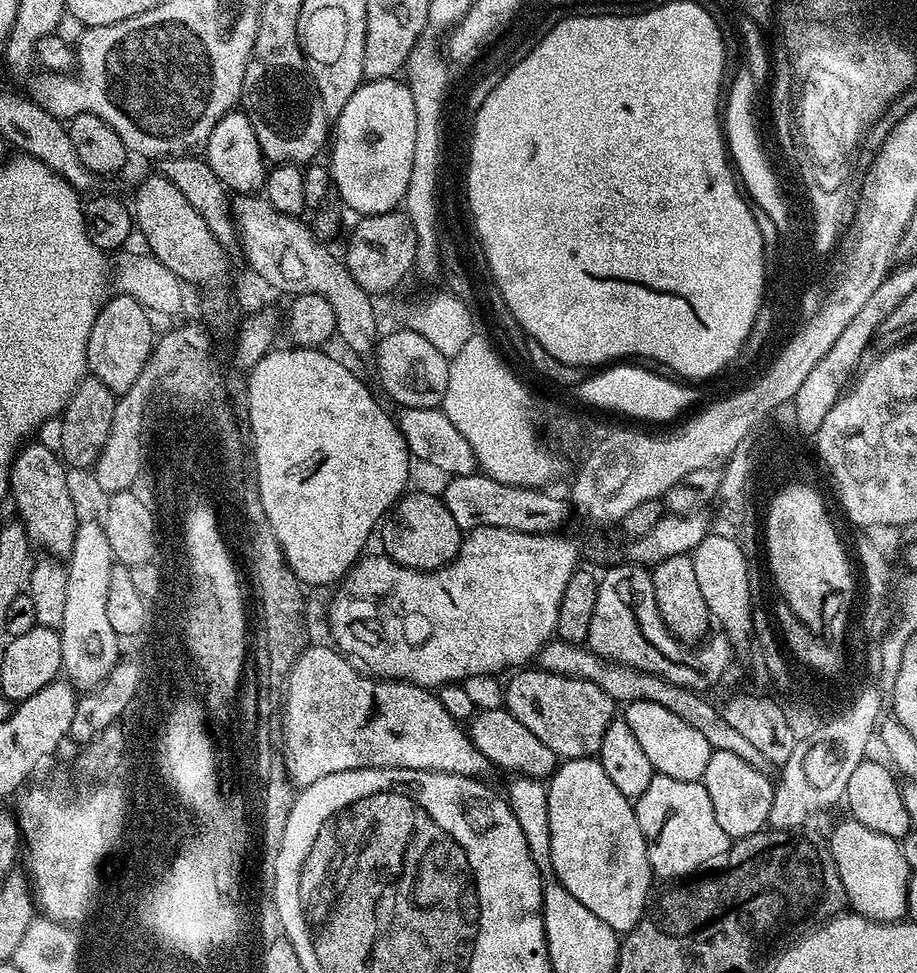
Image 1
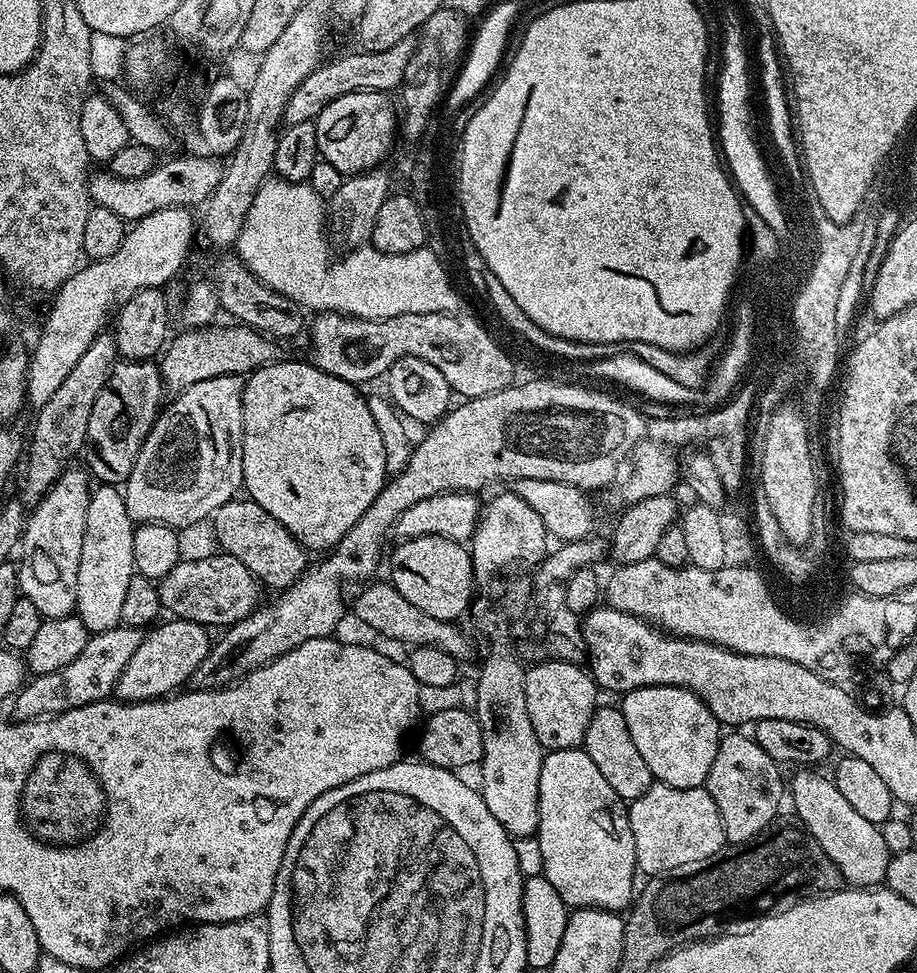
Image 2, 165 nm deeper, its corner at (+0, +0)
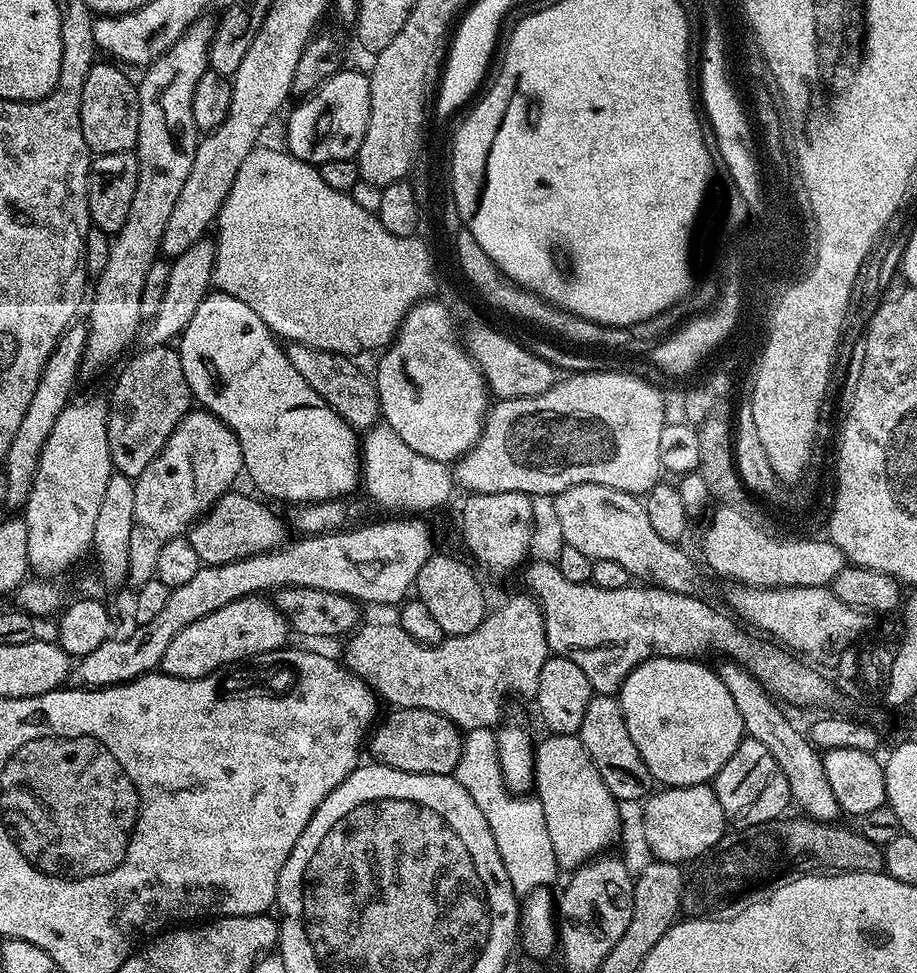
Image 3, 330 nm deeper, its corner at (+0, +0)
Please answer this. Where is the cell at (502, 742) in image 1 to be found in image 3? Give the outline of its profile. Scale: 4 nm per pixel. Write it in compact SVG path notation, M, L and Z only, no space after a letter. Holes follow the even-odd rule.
M396 708L388 717L381 719L371 729L366 740L366 752L377 764L385 764L394 770L413 772L414 774L442 774L450 776L455 773L458 758L462 758L462 746L465 733L442 714L434 714L434 710L418 710L417 708Z

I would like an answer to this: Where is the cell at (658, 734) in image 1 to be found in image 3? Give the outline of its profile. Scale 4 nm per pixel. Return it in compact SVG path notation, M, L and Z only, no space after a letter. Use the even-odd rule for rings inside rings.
M655 656L642 662L622 682L618 699L622 706L622 718L626 718L626 730L630 730L630 739L638 746L646 770L650 770L657 785L670 788L685 788L695 784L708 784L715 780L718 770L730 762L730 754L746 738L742 714L726 690L719 671L715 667L707 668L699 659L670 658Z

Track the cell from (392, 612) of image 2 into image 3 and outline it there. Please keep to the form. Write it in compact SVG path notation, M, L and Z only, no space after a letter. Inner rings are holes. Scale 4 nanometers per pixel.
M230 490L218 498L216 505L204 513L186 533L201 565L225 564L263 552L273 552L285 543L283 522L266 505L259 504L264 502L236 491Z

